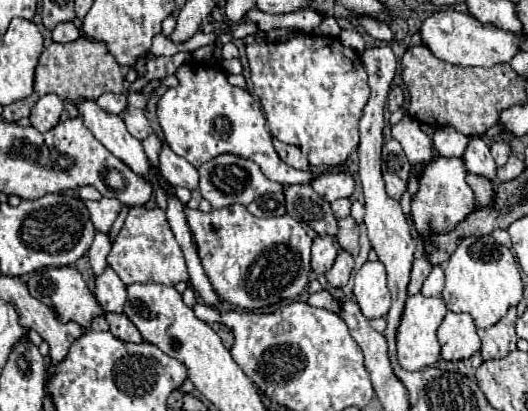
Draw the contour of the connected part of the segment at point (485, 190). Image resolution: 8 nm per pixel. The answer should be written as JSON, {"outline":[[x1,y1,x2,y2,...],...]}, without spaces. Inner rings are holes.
{"outline":[[467,174,467,182,473,186,473,192,475,192,475,198,477,198,477,206,475,208,481,208,481,206,491,206,493,204,493,184,491,182,485,182,485,178,477,178,475,174]]}

